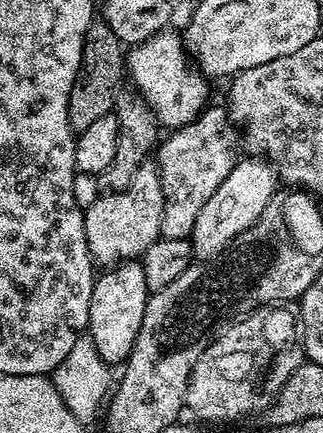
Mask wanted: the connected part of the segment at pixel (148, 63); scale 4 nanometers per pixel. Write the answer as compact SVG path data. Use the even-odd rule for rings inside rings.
M170 28L162 30L147 42L133 47L125 55L124 70L128 78L134 81L133 89L141 94L150 111L154 113L159 127L186 128L193 123L190 121L205 108L206 101L210 98L211 83L205 74L192 68L183 35L173 34L172 31L173 29Z

